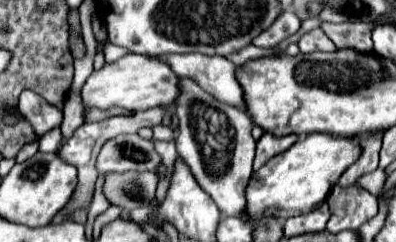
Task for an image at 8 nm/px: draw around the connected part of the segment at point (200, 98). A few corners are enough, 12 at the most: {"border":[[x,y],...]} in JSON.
{"border":[[180,78],[176,150],[224,216],[244,216],[252,118]]}

